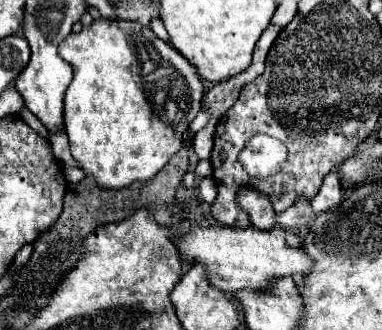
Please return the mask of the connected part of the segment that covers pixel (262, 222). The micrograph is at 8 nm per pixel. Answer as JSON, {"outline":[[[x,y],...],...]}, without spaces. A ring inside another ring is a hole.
{"outline":[[[245,189],[245,191],[239,193],[239,205],[241,205],[243,211],[249,213],[251,223],[257,229],[269,231],[275,225],[275,211],[273,211],[271,201],[267,199],[267,195]]]}

